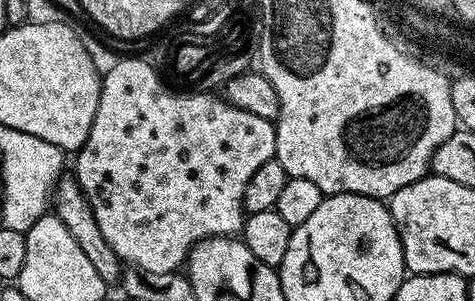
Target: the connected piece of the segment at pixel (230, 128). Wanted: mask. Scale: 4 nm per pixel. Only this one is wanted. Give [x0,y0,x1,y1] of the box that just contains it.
[75,57,277,273]

